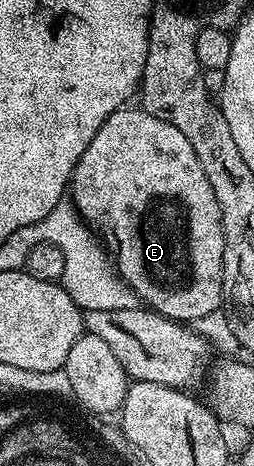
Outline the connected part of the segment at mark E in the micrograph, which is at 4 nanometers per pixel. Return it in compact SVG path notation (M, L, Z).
M124 107L118 109L93 135L93 143L85 147L85 155L77 163L75 173L71 177L69 186L70 196L73 198L73 204L79 214L90 221L95 215L101 215L101 219L109 220L107 231L110 236L115 236L115 253L113 259L117 264L117 272L122 277L124 284L128 285L139 297L140 302L146 308L160 313L163 317L168 317L171 321L182 321L184 323L194 323L202 316L209 315L210 312L217 312L221 309L223 303L223 260L225 259L225 235L223 234L223 224L221 223L221 207L217 203L217 195L213 195L213 187L206 178L206 173L201 162L197 159L197 154L193 151L192 143L185 139L185 135L177 129L173 123L165 122L159 119L157 115L147 112L142 107Z

